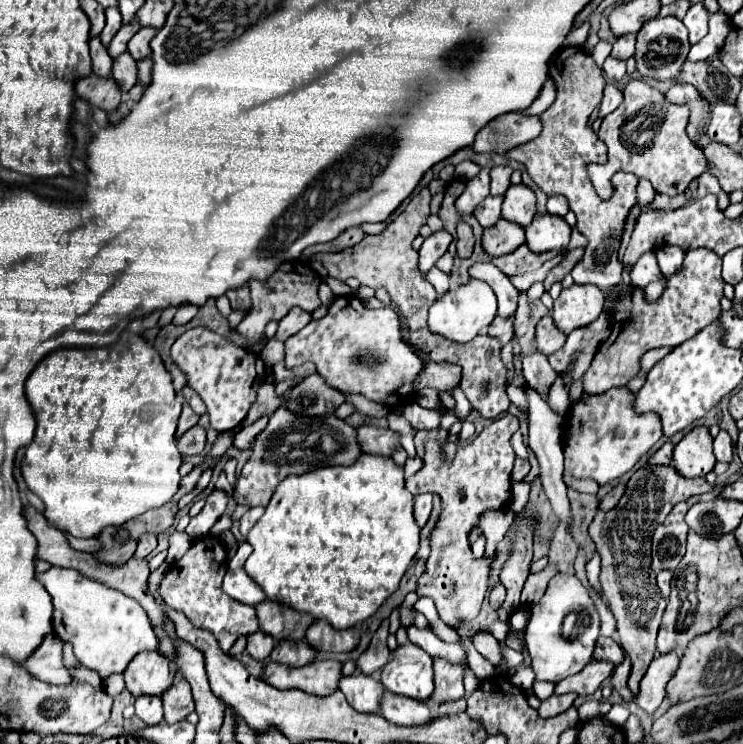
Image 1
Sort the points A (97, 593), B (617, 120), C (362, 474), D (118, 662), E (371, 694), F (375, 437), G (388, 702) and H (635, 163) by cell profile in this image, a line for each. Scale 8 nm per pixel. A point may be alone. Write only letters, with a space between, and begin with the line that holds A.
A D
B H
C
E
F
G

